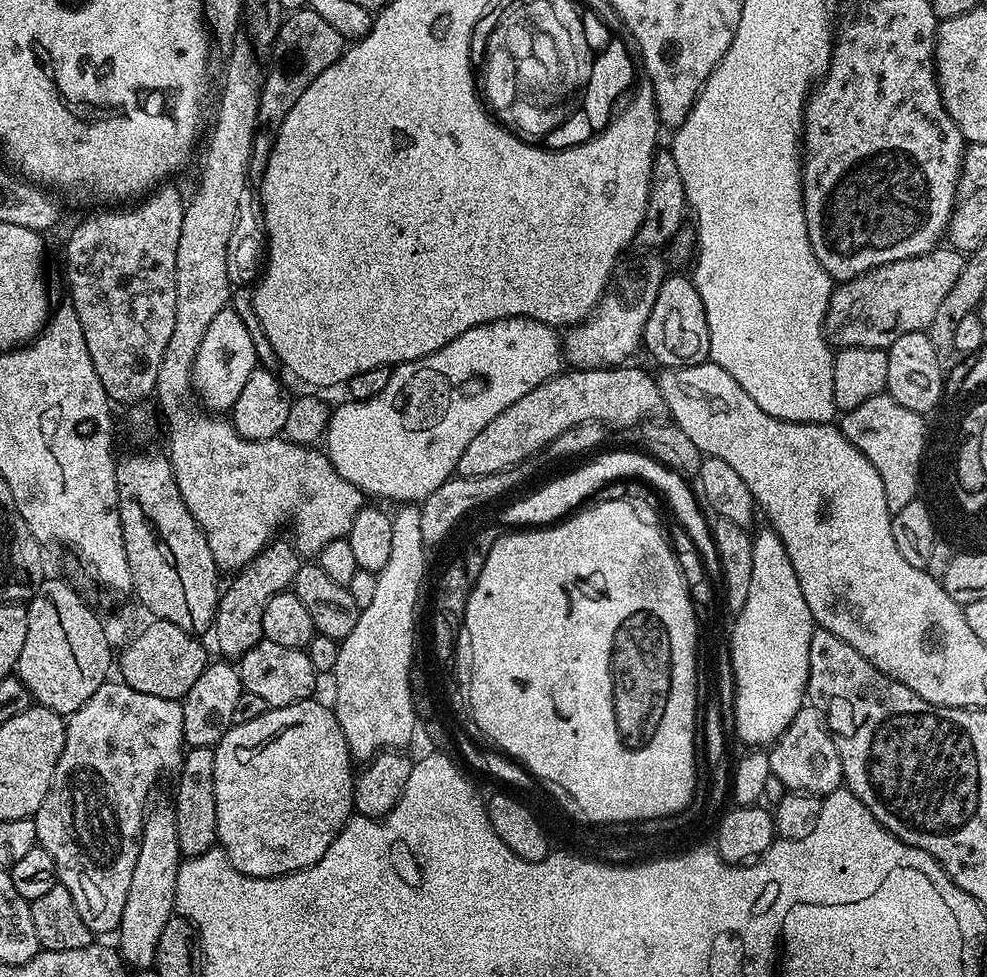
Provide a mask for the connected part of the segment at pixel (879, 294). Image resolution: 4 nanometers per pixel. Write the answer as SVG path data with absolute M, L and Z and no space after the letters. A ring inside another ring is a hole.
M937 246L921 256L902 258L898 262L878 266L853 280L837 283L832 289L828 313L824 319L824 334L829 345L837 349L870 346L887 350L894 342L898 342L898 338L902 338L902 334L927 330L930 322L934 322L934 314L938 314L938 305L945 300L946 294L950 294L950 286L958 282L958 274L962 274L965 259L965 253L951 246Z

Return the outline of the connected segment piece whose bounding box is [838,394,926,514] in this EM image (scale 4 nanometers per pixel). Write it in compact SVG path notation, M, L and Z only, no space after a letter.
M887 394L866 398L862 406L854 406L854 410L839 417L838 427L842 435L862 454L866 454L874 470L878 470L882 490L886 490L886 506L893 514L917 499L913 488L920 488L916 483L916 471L920 458L921 429L925 425L926 420L921 413L906 410L902 402Z

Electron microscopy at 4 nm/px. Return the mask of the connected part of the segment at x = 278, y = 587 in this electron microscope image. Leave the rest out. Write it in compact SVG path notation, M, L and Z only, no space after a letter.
M273 539L245 568L239 569L233 575L236 577L229 582L228 589L225 587L220 593L214 633L216 632L216 644L224 655L221 657L229 661L239 661L259 640L264 639L262 610L266 610L266 602L270 602L276 592L286 592L293 587L302 556L296 551L295 543L291 539L280 539Z

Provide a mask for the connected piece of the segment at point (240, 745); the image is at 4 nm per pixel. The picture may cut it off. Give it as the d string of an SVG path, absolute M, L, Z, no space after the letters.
M316 698L269 708L258 718L250 718L250 722L233 724L214 748L219 847L224 849L239 872L254 878L288 876L291 872L314 866L314 862L330 850L330 842L338 838L353 815L353 783L354 761L346 734L342 734L342 726L338 726L335 711L329 705L327 708L319 704Z

